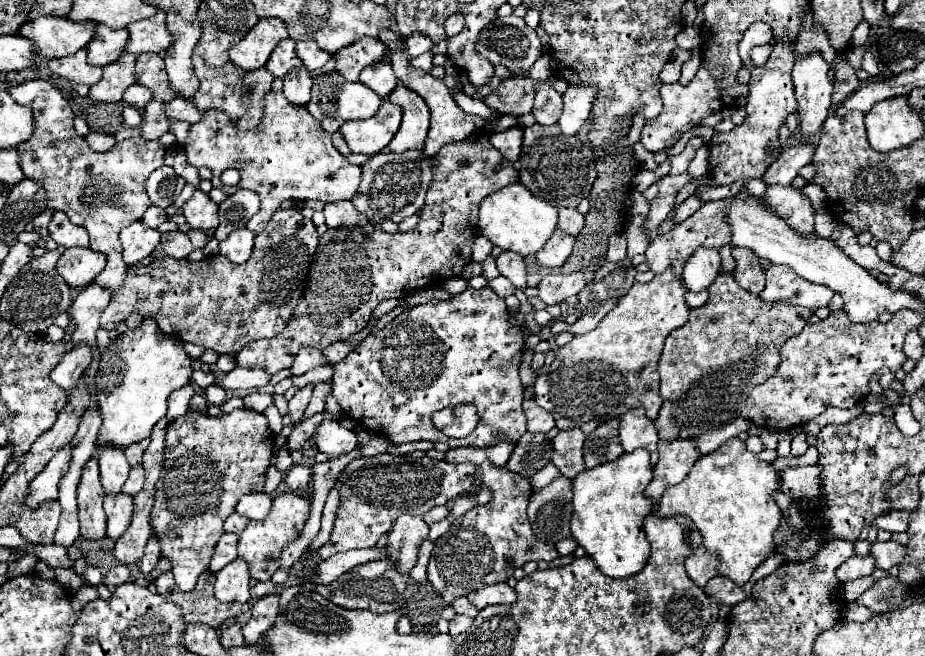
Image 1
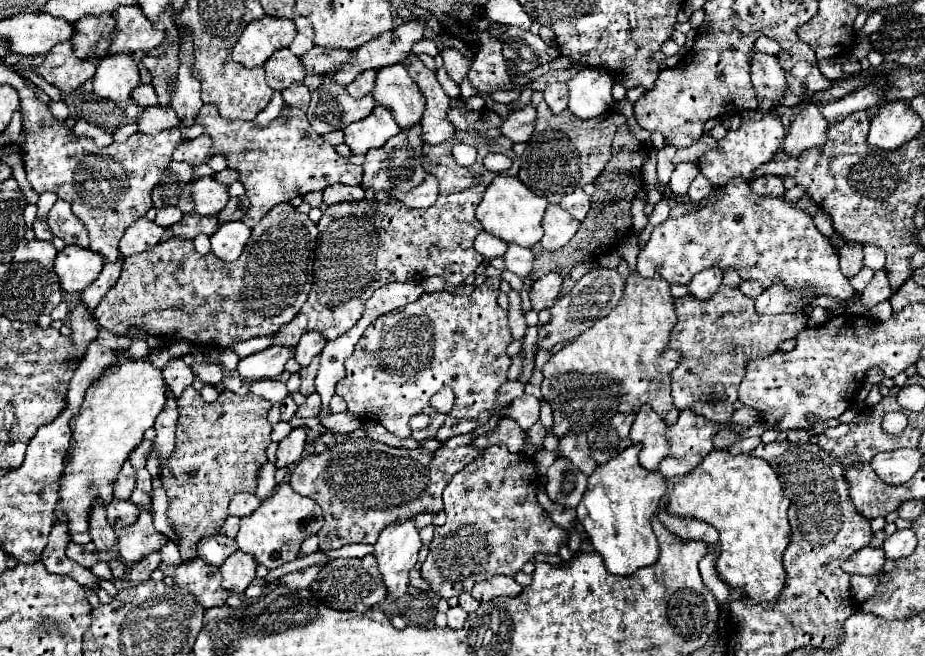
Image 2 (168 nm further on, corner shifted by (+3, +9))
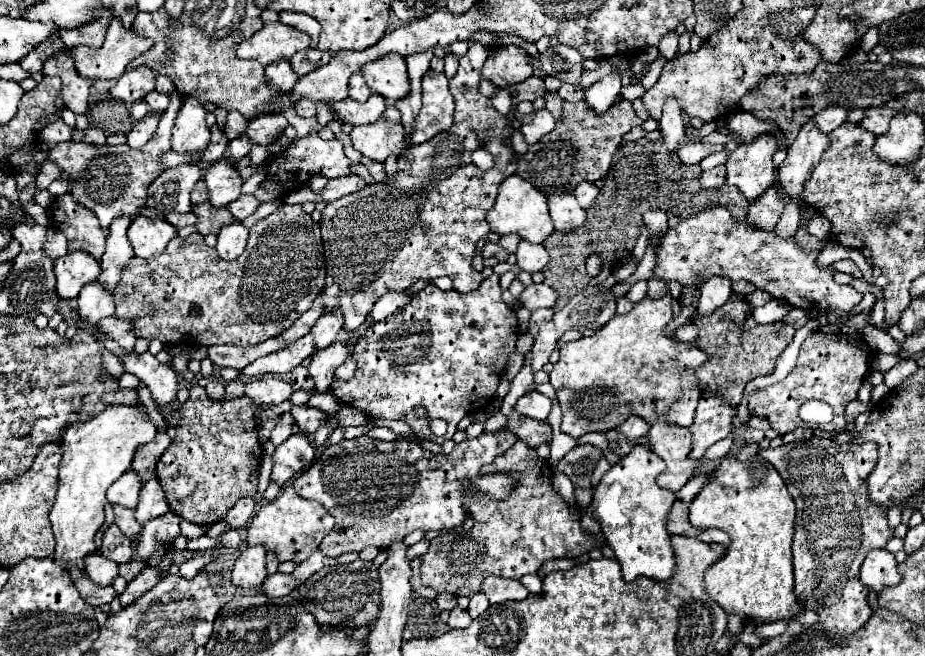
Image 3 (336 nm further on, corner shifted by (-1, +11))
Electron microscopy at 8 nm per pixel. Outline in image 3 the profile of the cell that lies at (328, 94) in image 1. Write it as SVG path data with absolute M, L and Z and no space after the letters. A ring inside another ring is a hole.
M371 94L367 102L355 102L353 98L345 98L339 102L331 102L329 108L333 110L333 120L341 122L341 124L351 124L351 126L359 126L359 124L371 124L375 122L387 108L385 98L379 94Z

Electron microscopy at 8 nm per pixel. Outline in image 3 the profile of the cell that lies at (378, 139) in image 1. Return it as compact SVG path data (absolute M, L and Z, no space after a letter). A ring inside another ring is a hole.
M387 106L377 122L355 126L351 130L353 148L375 162L385 162L387 156L399 156L403 136L405 134L401 126L401 114L393 106Z

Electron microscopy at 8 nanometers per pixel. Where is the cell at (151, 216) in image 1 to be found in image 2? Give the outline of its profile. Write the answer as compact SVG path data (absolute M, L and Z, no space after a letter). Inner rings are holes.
M167 206L167 208L157 210L155 222L157 222L159 226L163 226L163 228L169 228L171 224L177 224L177 222L181 220L181 216L183 216L183 212L181 212L177 206Z

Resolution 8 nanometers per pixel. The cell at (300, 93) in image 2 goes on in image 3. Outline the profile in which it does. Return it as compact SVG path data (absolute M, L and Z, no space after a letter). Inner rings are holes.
M301 98L299 102L295 102L295 112L303 118L311 118L311 116L315 116L315 104L307 102L307 98Z

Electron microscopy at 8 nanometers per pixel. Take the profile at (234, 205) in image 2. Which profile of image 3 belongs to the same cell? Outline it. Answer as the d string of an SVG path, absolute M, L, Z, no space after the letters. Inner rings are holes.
M243 194L235 202L231 202L227 208L229 208L229 212L233 214L235 220L245 220L249 214L255 212L257 206L259 206L259 202L257 202L257 198L253 194Z

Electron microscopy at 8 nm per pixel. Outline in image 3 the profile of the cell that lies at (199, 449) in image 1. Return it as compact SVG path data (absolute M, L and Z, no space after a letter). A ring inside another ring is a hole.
M189 386L189 400L179 408L181 422L177 438L157 462L157 478L175 514L211 526L227 516L239 498L255 498L257 470L263 458L259 438L259 414L271 406L259 406L247 396L233 400L211 400L203 386Z

